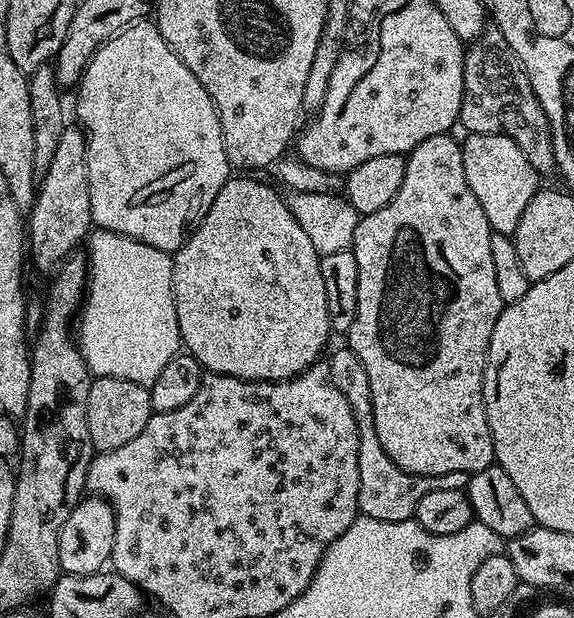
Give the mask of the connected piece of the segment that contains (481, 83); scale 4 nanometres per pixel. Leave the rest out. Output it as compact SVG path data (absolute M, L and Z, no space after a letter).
M494 24L488 25L479 38L466 43L463 51L463 103L458 125L464 126L467 134L509 136L509 140L525 152L536 174L556 173L549 120L529 84L523 63Z

